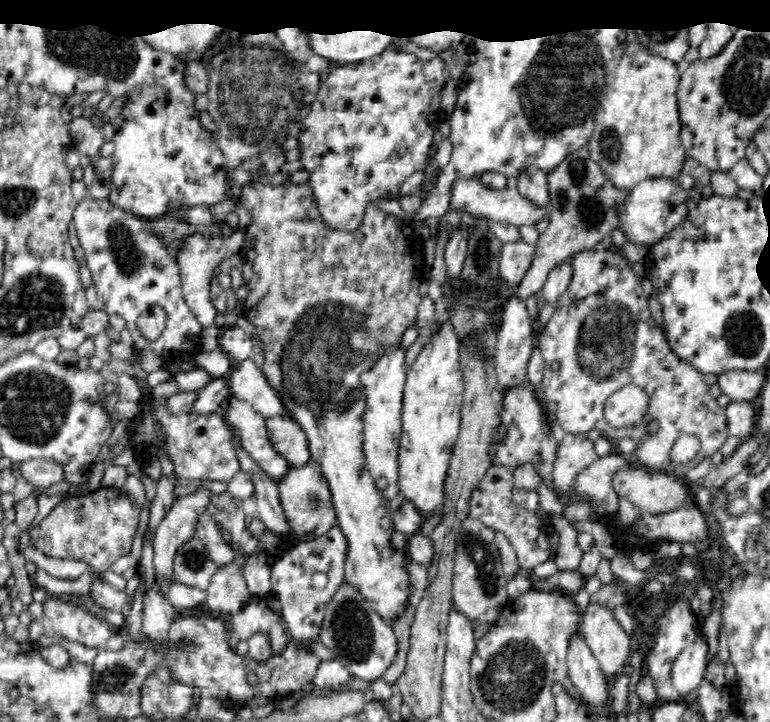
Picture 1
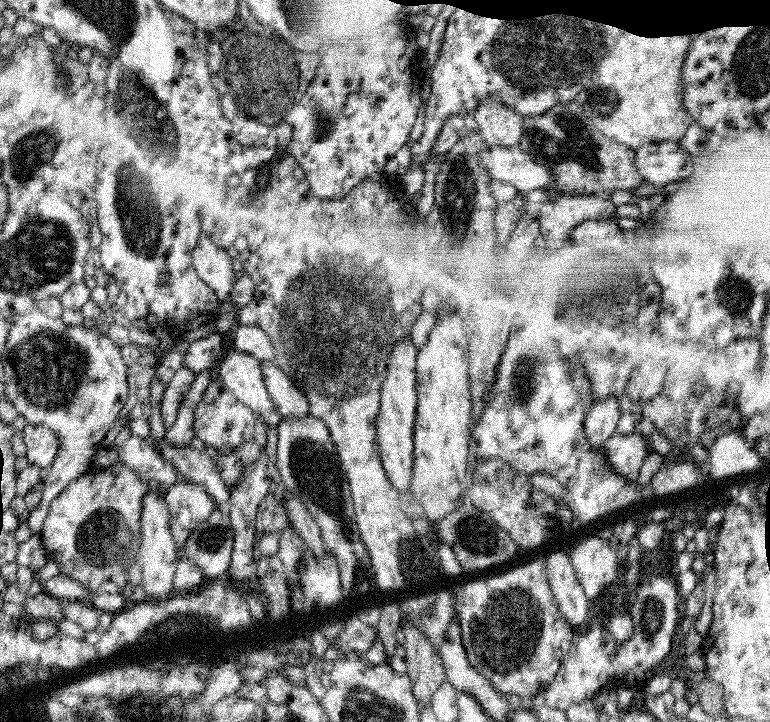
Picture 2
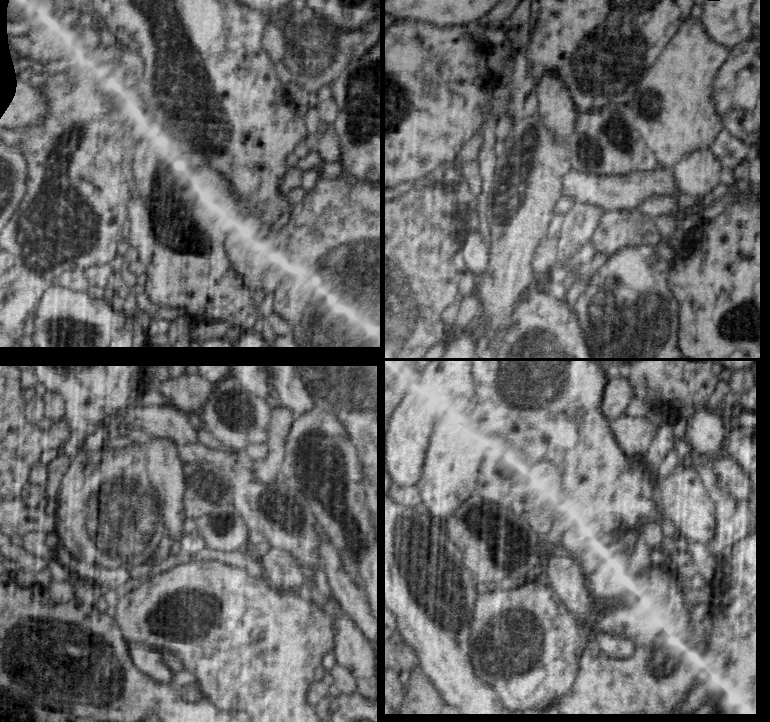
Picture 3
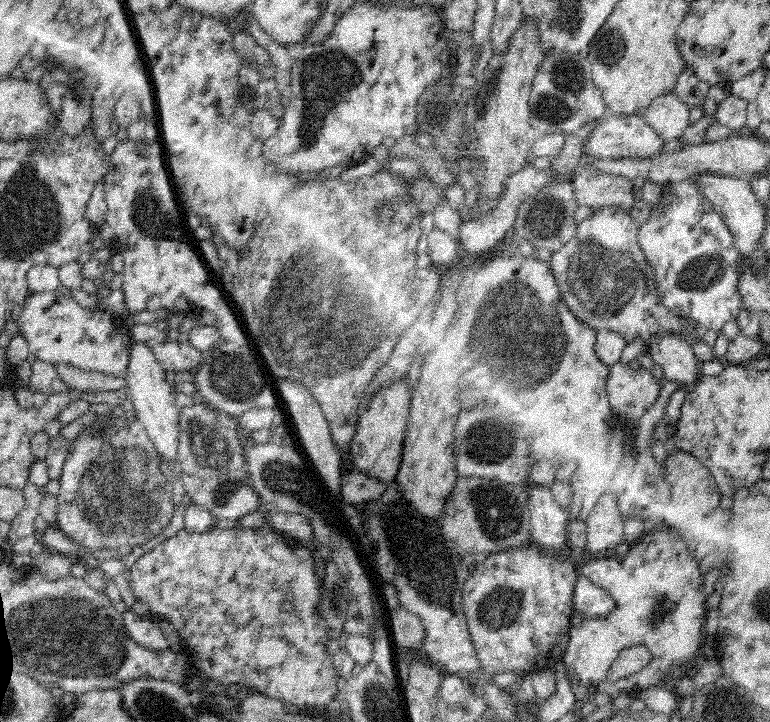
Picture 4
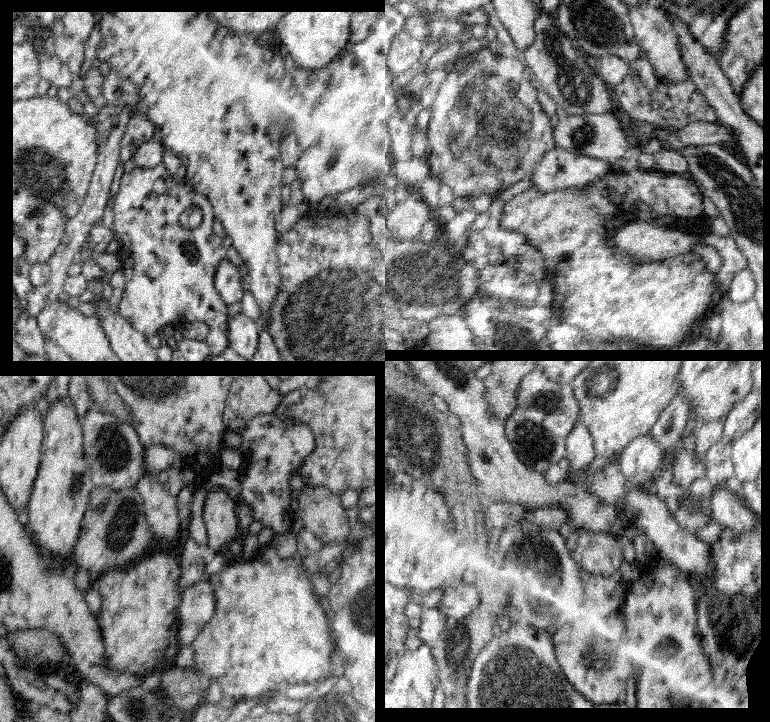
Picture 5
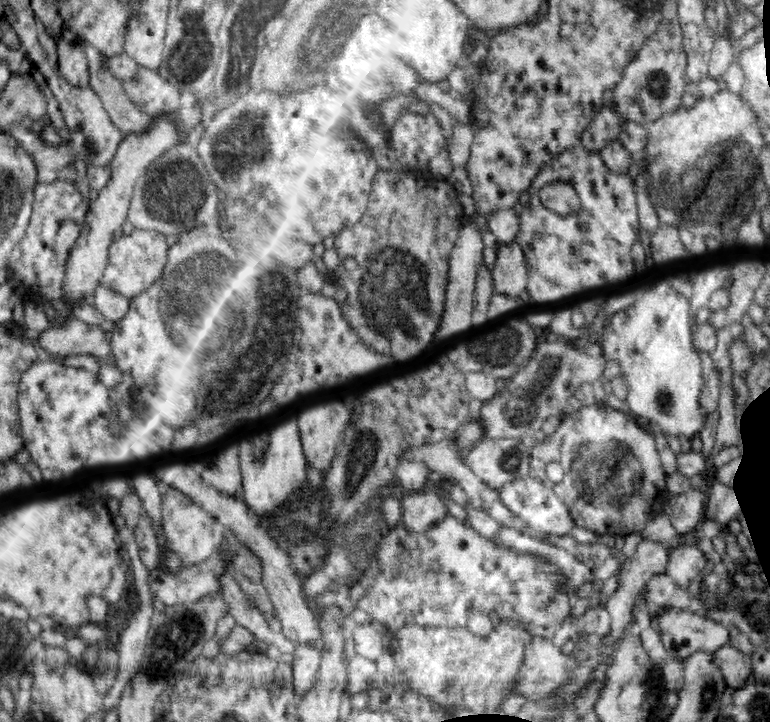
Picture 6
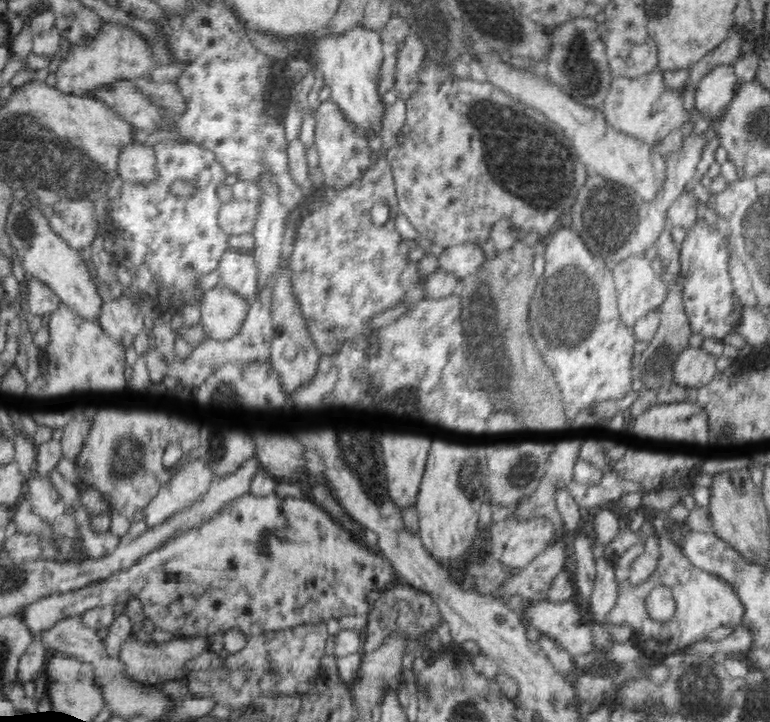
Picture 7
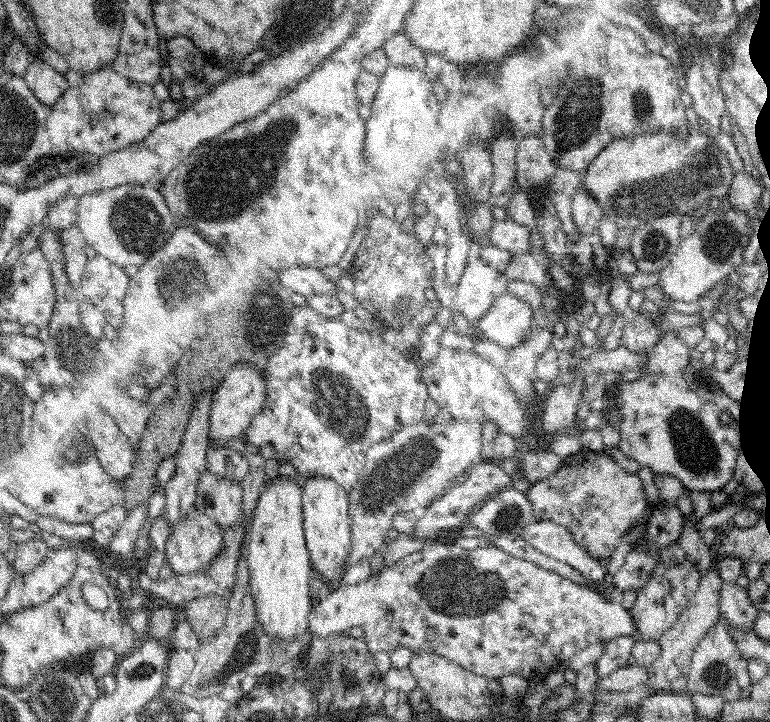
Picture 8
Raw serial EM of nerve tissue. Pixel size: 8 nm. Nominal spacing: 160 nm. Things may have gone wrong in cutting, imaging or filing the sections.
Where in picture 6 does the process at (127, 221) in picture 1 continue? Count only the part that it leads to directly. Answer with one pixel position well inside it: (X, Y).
(576, 268)

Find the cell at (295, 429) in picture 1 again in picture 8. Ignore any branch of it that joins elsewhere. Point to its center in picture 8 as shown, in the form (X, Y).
(506, 323)

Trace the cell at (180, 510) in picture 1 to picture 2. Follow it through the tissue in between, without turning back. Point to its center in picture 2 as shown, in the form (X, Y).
(189, 507)

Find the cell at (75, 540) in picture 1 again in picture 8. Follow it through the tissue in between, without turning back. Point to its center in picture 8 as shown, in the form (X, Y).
(586, 495)

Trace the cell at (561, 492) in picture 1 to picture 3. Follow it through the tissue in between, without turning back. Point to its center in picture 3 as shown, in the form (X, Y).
(617, 397)

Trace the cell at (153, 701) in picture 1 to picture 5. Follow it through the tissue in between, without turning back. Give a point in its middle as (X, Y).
(501, 283)

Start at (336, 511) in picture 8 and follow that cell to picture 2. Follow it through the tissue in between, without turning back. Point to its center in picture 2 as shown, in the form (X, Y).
(399, 404)

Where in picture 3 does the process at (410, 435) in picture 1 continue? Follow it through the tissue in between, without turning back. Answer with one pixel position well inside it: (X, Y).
(450, 474)

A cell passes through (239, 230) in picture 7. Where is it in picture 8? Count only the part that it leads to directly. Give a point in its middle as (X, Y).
(508, 235)

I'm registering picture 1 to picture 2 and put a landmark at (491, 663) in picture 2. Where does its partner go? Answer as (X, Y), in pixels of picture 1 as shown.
(494, 705)

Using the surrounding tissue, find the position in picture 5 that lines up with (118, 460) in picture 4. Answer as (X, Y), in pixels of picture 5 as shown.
(487, 82)

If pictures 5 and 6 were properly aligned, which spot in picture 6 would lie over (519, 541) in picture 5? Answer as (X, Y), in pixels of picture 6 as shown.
(196, 162)

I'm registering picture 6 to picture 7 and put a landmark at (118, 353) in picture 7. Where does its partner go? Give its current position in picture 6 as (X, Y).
(612, 316)

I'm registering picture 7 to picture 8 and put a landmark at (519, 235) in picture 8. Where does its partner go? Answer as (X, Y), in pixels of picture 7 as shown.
(211, 220)

